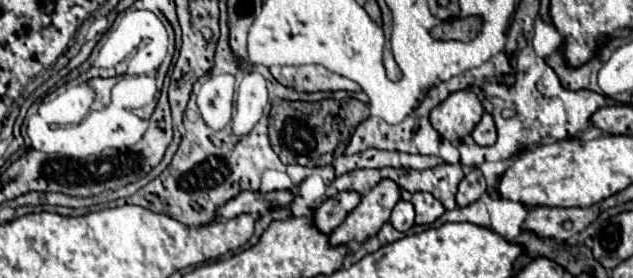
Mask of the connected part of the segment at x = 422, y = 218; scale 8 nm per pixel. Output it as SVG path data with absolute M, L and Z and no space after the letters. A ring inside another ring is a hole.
M415 192L411 196L411 204L415 206L417 224L433 224L445 212L443 204L437 198L433 198L429 192Z

